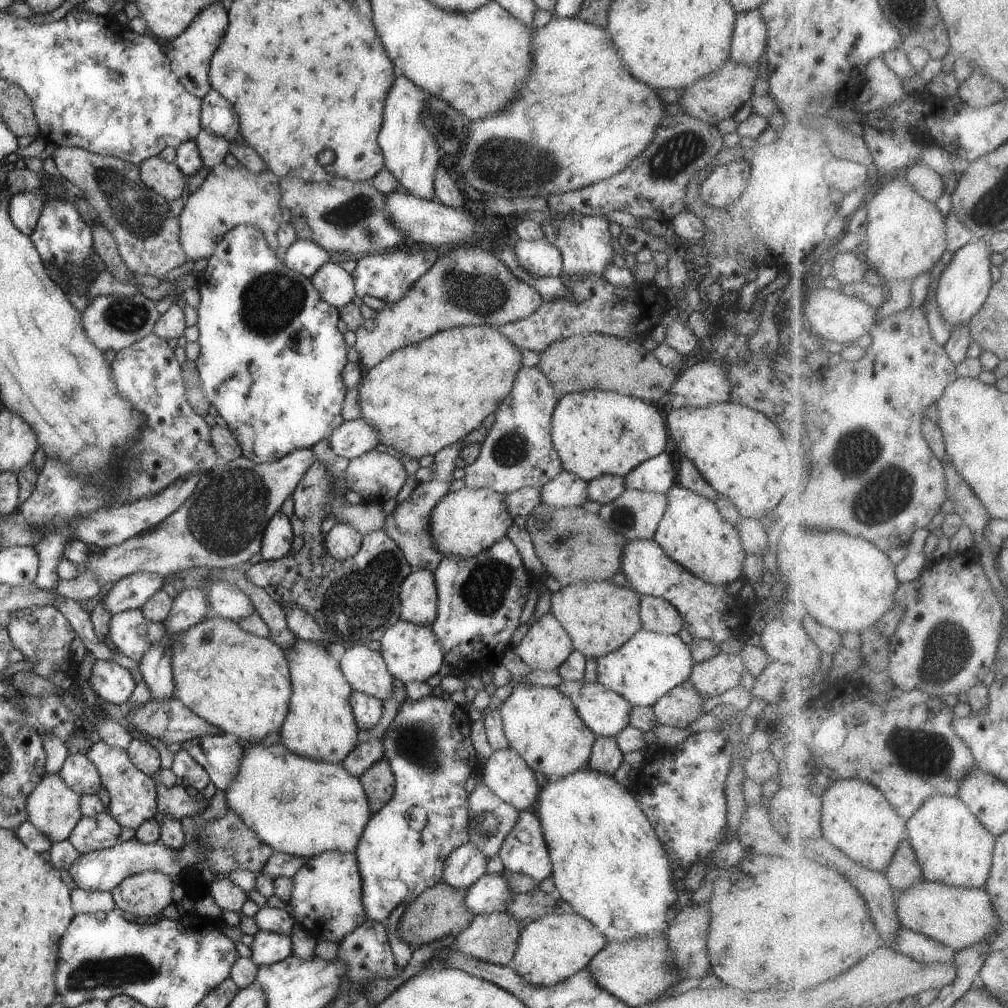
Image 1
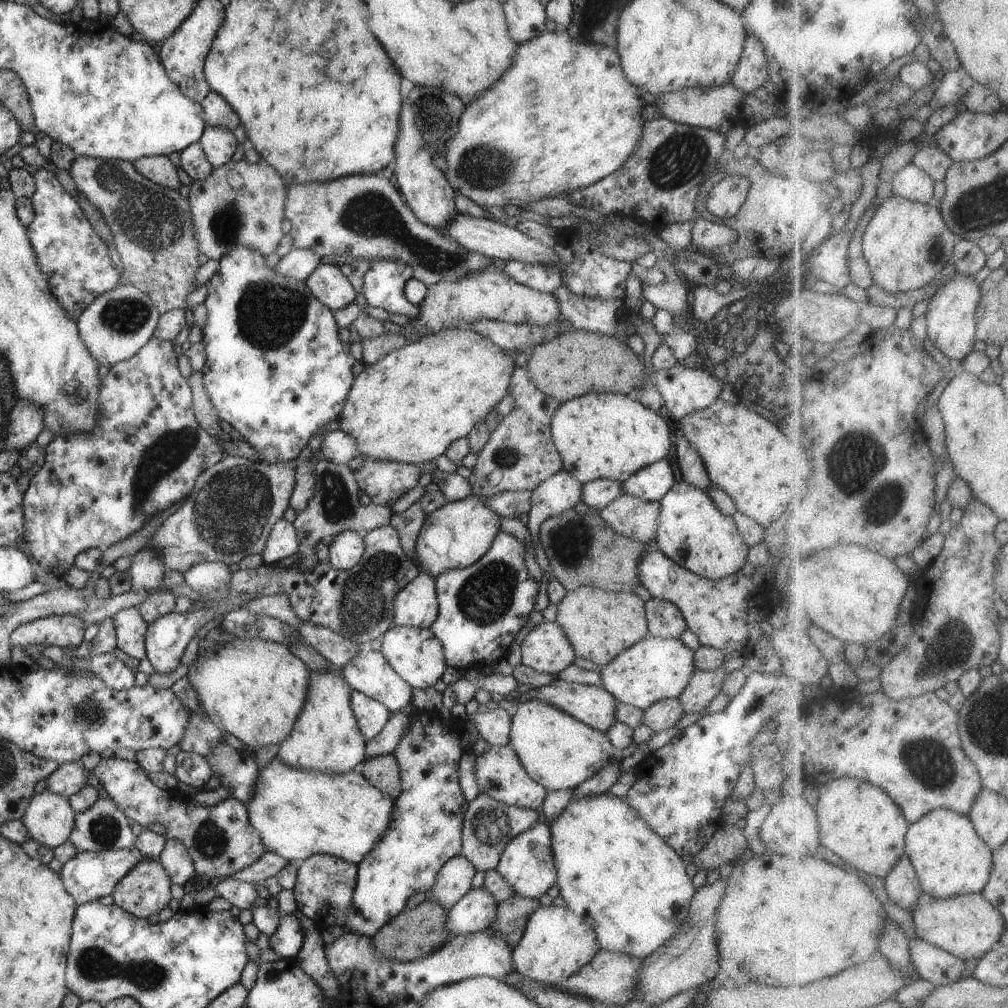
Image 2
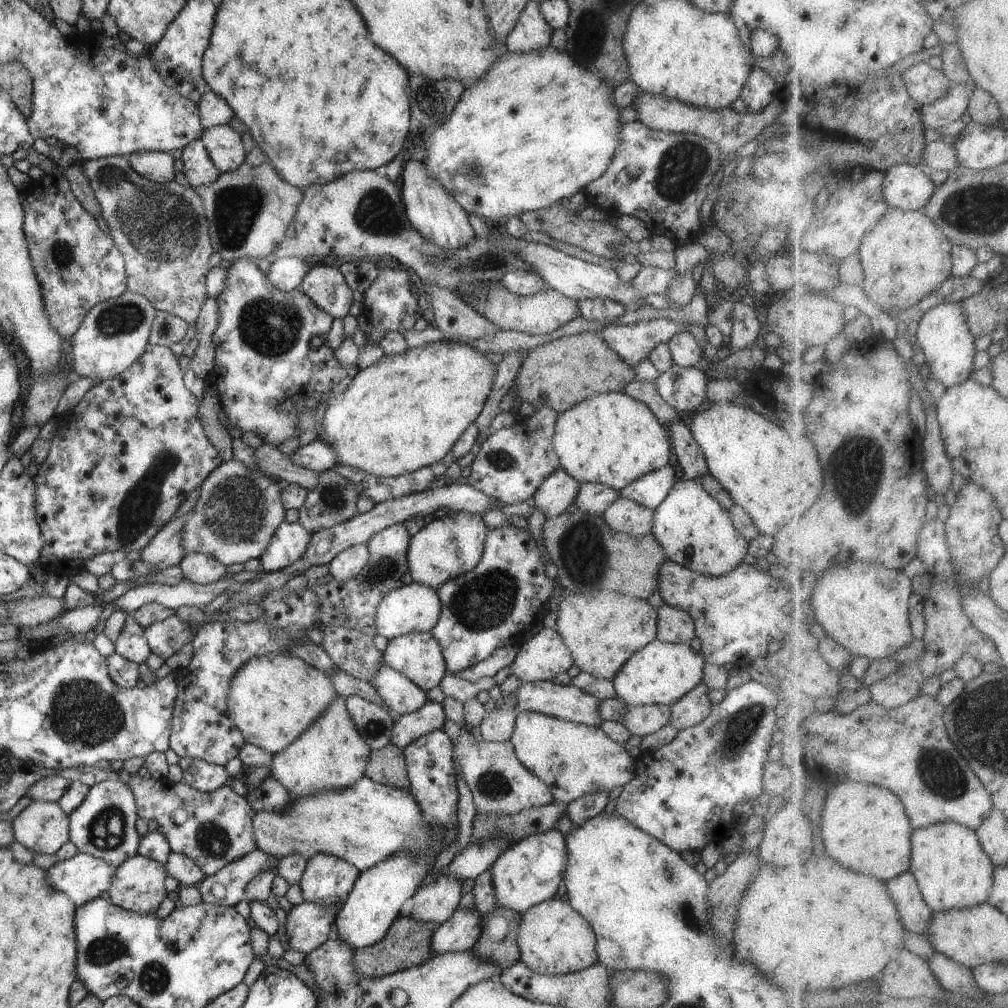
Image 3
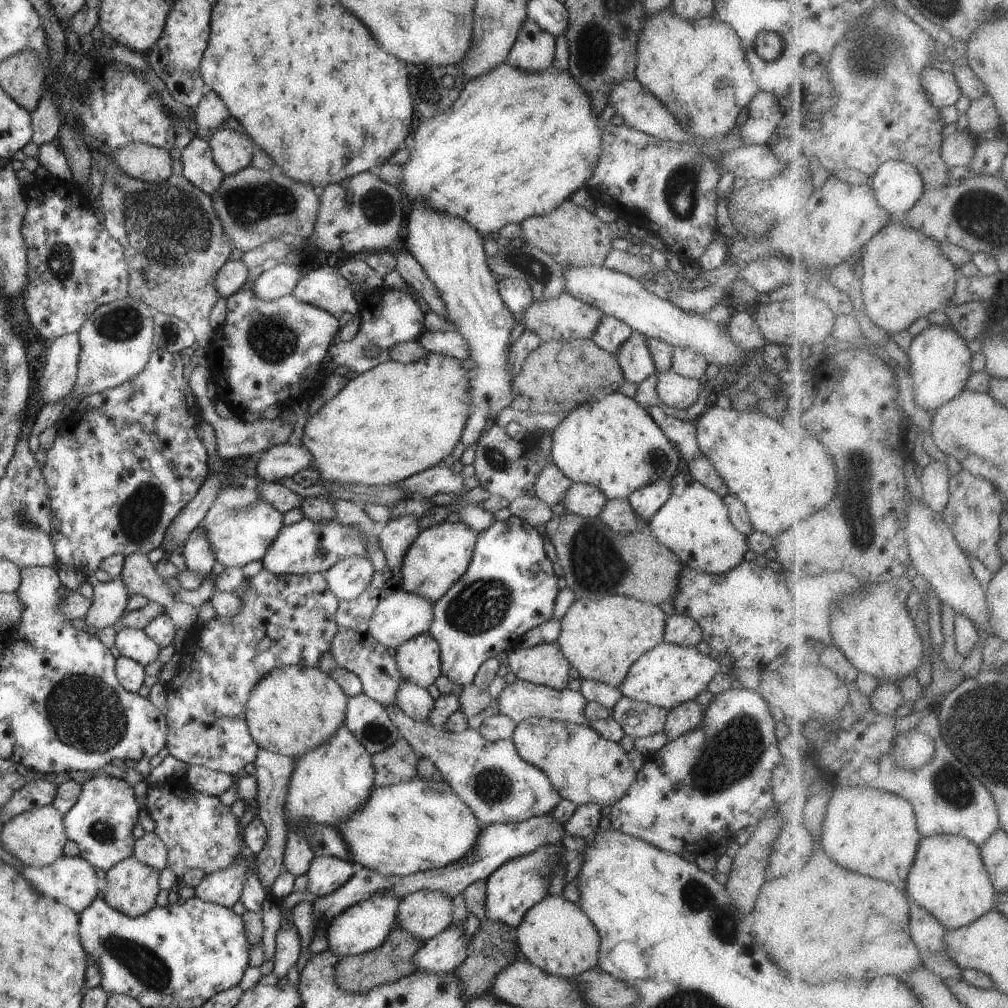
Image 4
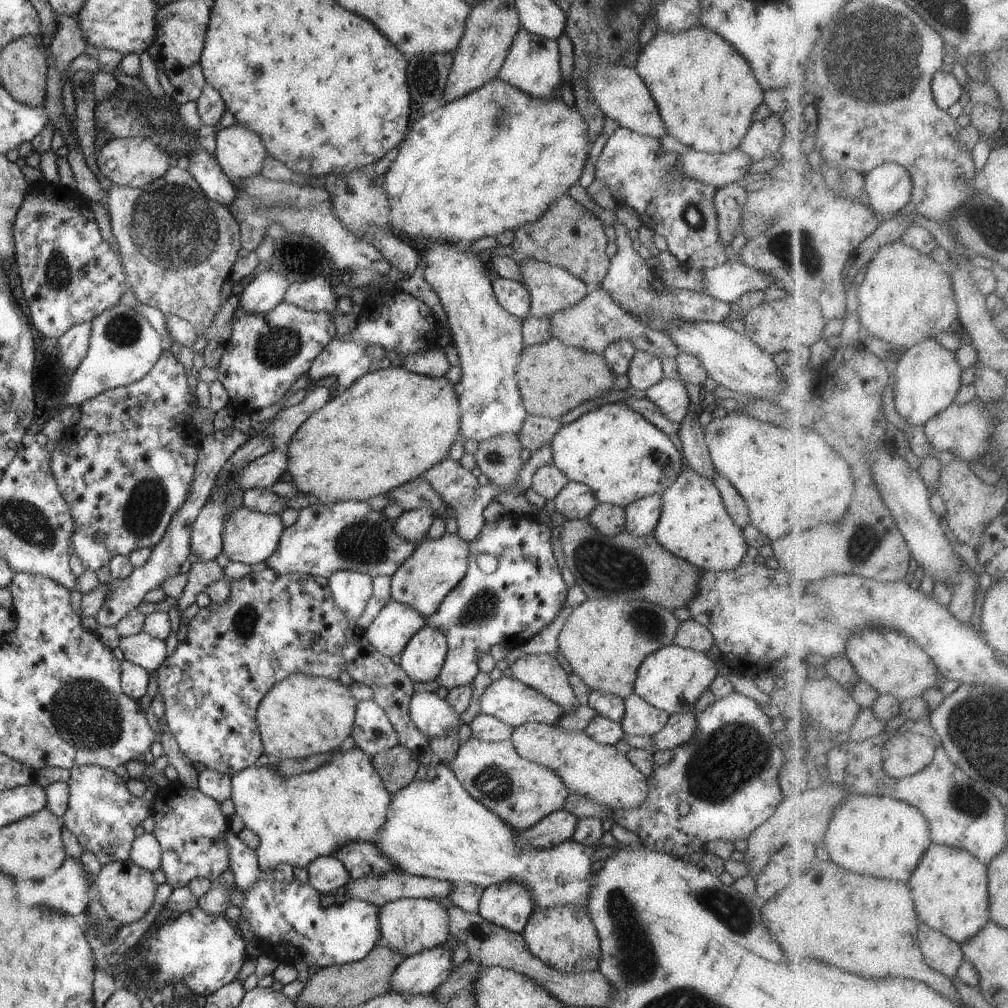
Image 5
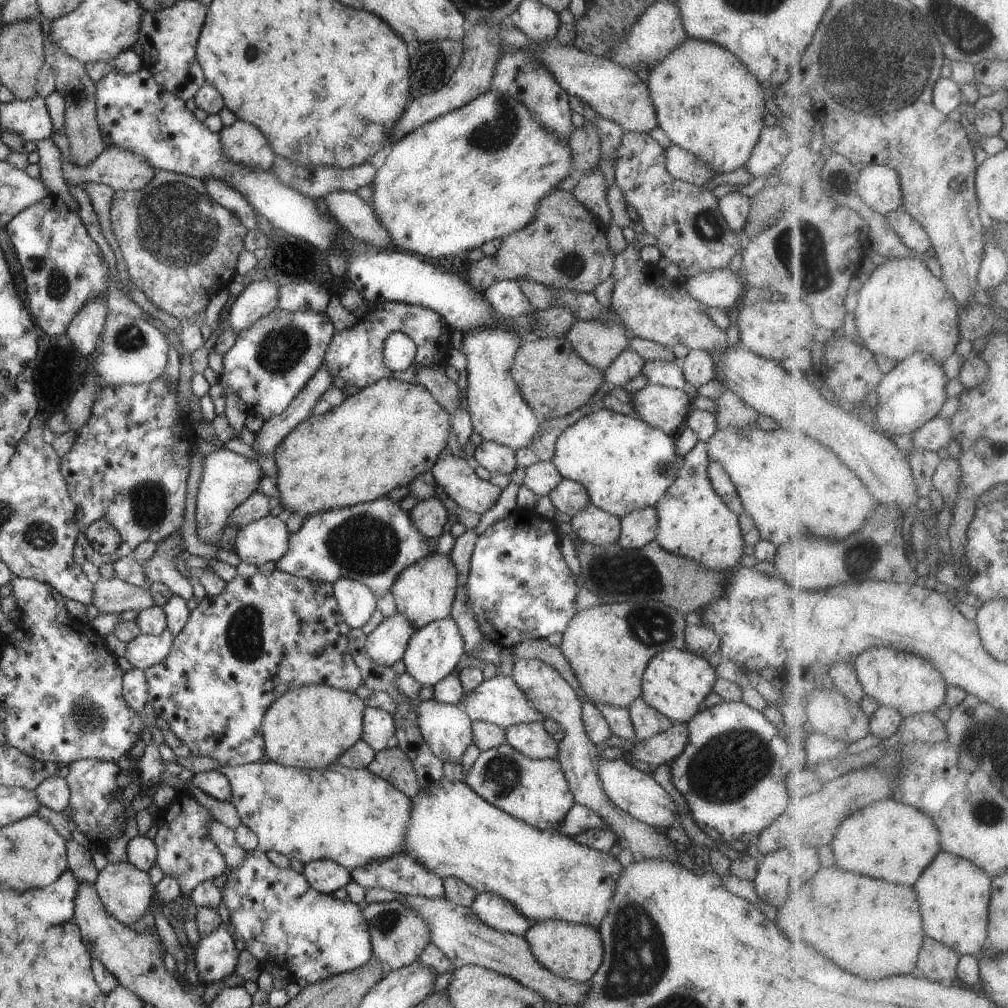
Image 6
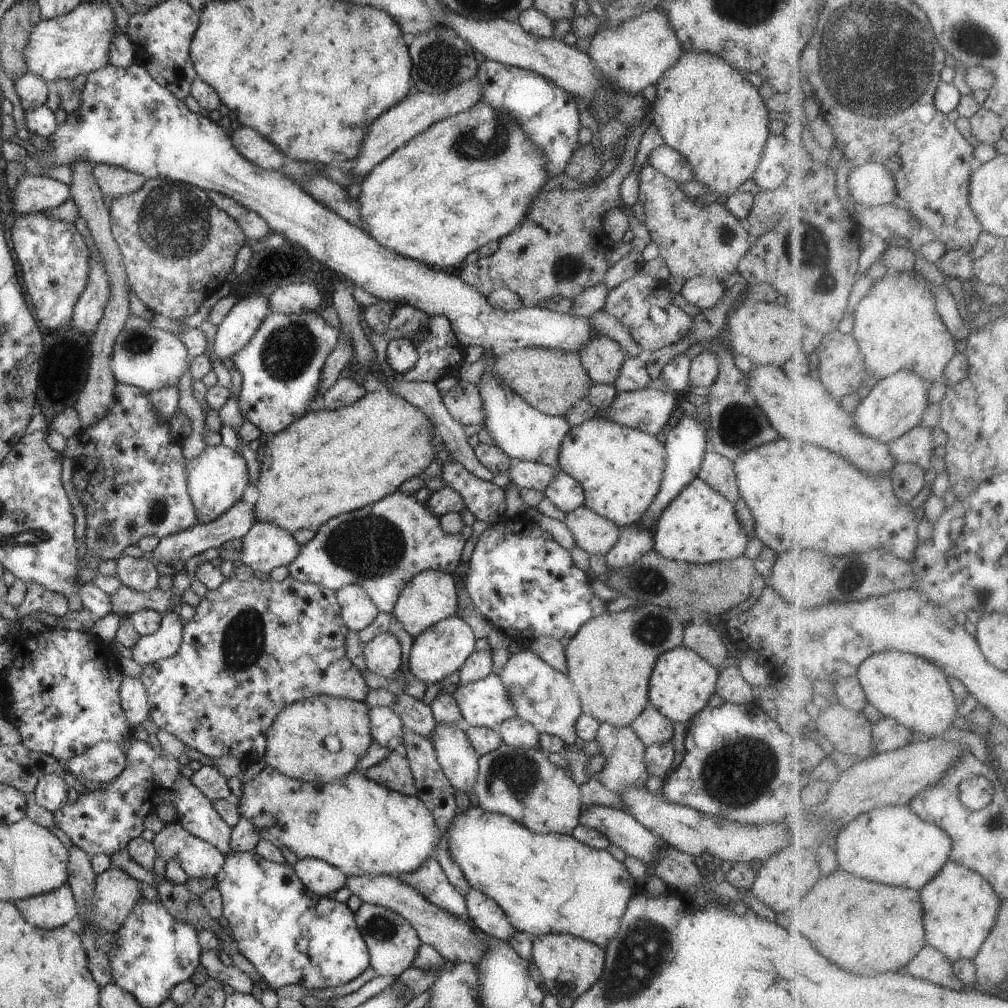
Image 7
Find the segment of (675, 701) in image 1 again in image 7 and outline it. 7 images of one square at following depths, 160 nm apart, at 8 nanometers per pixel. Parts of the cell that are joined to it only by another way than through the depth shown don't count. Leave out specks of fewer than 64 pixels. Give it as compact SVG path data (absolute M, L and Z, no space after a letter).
M651 705L646 706L640 716L636 716L631 728L645 746L670 742L674 736L673 723Z

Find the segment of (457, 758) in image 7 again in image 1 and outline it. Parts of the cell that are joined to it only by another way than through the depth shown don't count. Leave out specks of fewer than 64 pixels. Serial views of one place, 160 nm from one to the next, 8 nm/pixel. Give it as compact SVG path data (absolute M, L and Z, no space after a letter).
M367 645L346 649L339 662L340 669L353 690L374 696L386 702L392 697L393 677L380 652L372 651Z

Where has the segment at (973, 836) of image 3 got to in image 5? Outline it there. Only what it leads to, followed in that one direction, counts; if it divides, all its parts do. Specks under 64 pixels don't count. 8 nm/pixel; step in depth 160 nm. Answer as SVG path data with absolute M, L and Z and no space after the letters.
M934 843L910 880L921 920L964 944L993 920L990 868L979 856L952 845Z

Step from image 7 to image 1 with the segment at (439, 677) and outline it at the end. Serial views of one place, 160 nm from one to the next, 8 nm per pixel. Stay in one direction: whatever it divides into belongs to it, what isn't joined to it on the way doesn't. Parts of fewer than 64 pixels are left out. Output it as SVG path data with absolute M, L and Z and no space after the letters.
M399 620L391 628L388 628L380 638L380 653L386 662L388 672L394 679L403 683L427 682L429 678L440 674L445 667L444 652L440 642L426 626L414 625L407 621Z

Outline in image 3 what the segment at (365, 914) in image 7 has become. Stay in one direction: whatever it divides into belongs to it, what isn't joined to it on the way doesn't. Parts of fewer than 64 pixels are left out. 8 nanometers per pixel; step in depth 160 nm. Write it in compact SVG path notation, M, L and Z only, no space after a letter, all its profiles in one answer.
M440 875L435 882L420 886L412 897L411 917L416 920L441 925L460 904L463 882L454 875Z

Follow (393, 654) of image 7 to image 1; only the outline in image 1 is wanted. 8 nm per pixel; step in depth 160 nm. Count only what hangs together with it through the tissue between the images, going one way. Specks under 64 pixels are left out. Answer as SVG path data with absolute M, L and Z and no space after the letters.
M413 570L402 582L399 620L429 627L437 616L437 593L433 572Z

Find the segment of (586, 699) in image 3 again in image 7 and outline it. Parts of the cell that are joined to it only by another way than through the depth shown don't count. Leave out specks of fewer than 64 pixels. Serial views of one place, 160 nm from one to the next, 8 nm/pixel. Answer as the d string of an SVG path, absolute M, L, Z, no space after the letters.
M498 675L489 676L451 688L465 726L498 731L508 718L517 718L514 704Z

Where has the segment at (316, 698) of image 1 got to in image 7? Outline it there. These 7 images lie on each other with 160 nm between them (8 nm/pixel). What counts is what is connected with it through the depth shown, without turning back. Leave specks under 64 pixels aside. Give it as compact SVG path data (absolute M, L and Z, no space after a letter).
M267 766L254 778L243 779L238 811L254 824L260 839L274 844L278 849L288 848L298 859L324 860L346 877L362 874L400 876L416 872L428 858L435 855L439 842L434 816L417 797L392 792L382 784L368 780L364 773L357 770L332 784L315 784L292 780Z

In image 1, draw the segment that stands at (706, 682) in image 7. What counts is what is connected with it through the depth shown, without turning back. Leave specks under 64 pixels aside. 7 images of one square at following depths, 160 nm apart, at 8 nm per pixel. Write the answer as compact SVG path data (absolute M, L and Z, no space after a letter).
M640 629L620 648L596 658L596 682L617 692L634 707L653 706L661 696L688 680L694 663L691 648L678 635Z

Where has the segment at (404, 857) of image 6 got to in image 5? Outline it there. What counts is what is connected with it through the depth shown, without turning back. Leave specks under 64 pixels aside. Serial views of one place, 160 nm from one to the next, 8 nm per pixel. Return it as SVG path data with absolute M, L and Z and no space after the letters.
M364 841L346 843L336 849L334 856L347 868L352 879L364 875L380 876L388 871L398 871L392 863L377 850L377 846Z

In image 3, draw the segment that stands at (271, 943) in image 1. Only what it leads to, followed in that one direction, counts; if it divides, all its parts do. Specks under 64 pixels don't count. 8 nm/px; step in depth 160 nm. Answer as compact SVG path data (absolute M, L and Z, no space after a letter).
M306 901L292 906L285 924L289 948L308 954L328 940L336 912L337 907L321 907Z

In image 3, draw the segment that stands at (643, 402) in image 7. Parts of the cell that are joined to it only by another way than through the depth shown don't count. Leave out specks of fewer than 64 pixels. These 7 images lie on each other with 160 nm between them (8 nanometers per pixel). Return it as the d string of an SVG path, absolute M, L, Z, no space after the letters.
M672 365L655 378L658 394L684 418L696 412L706 398L707 378L697 367Z

